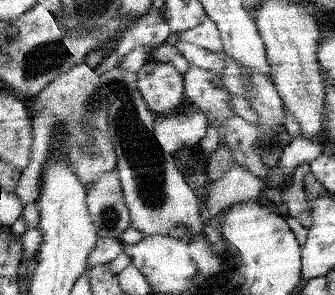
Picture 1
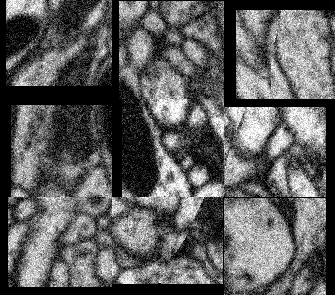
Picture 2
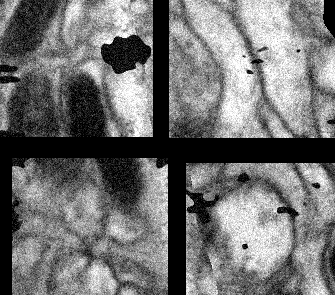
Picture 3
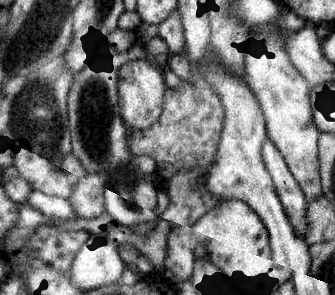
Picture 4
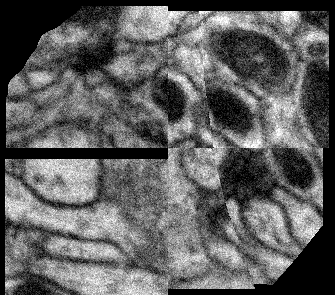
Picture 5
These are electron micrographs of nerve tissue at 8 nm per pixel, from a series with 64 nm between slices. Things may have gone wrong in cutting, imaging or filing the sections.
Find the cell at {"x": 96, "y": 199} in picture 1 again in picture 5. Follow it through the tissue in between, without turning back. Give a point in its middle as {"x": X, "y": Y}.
{"x": 186, "y": 60}

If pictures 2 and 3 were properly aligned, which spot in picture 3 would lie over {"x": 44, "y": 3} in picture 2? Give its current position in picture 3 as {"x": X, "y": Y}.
{"x": 0, "y": 9}

